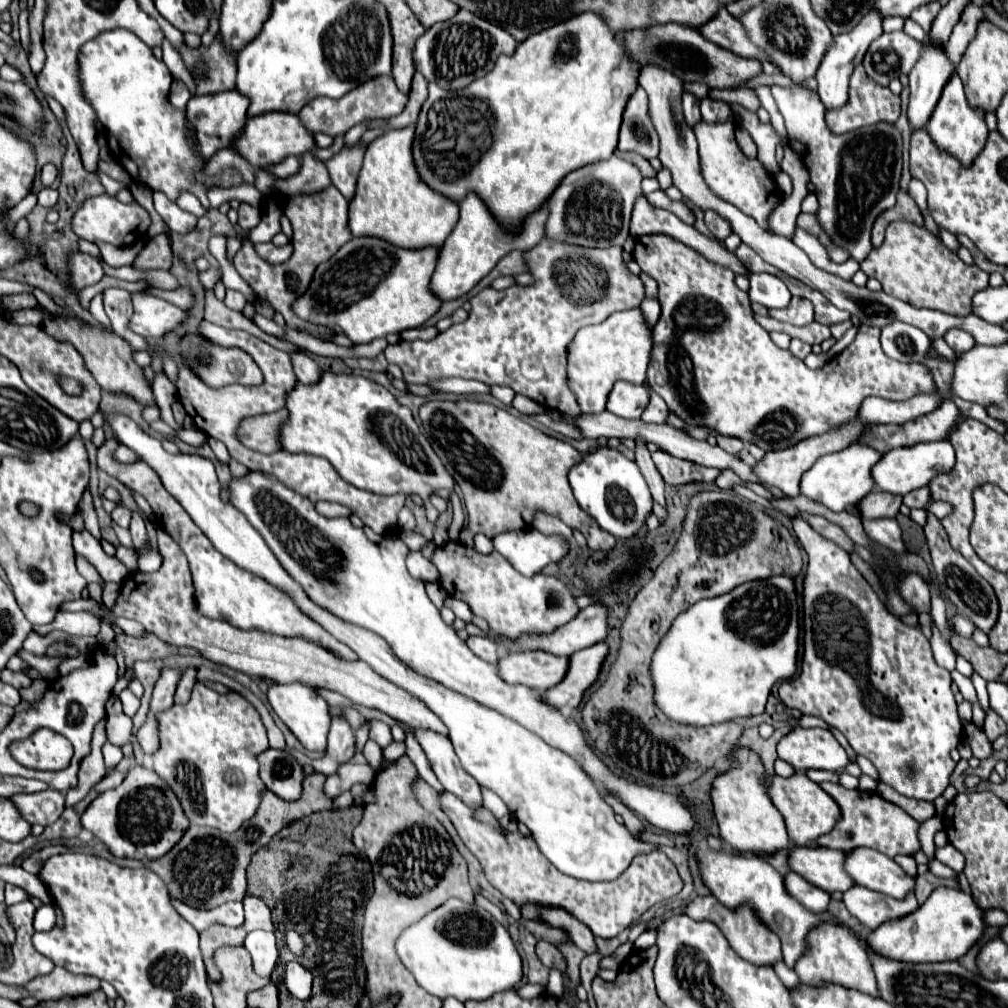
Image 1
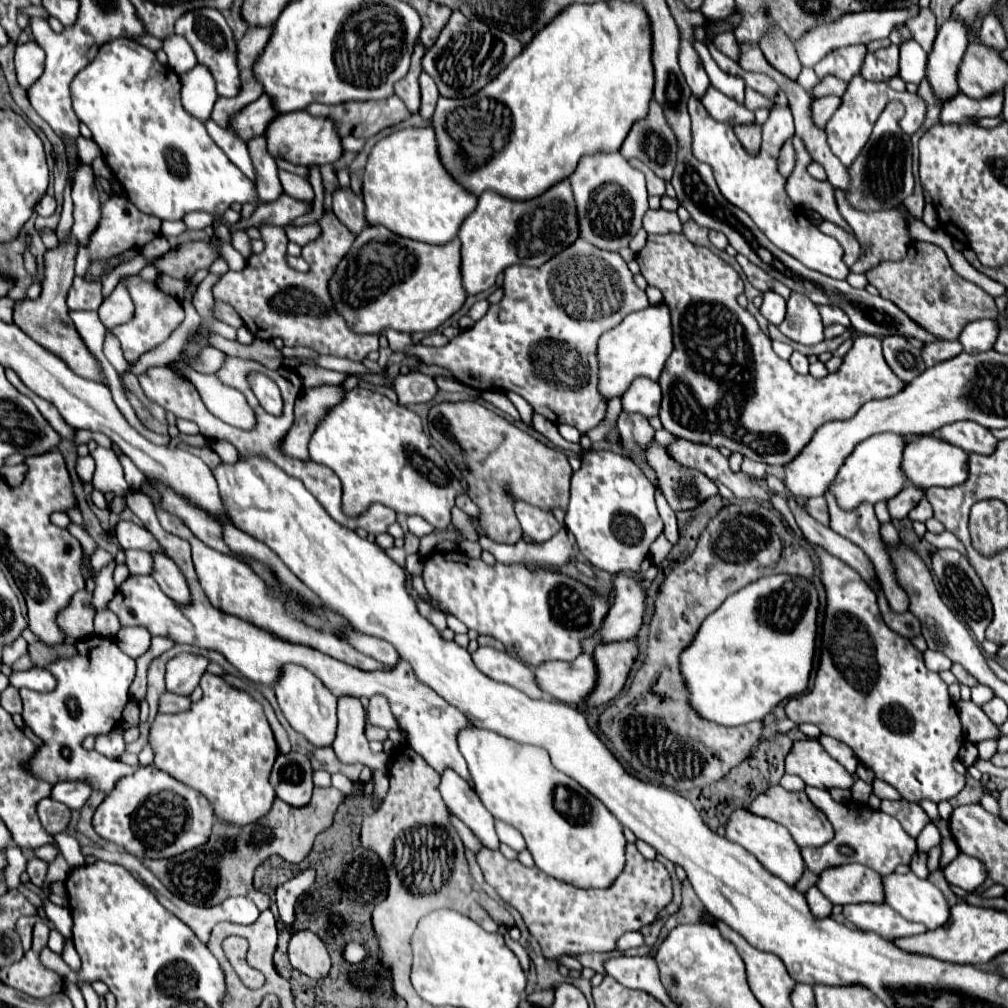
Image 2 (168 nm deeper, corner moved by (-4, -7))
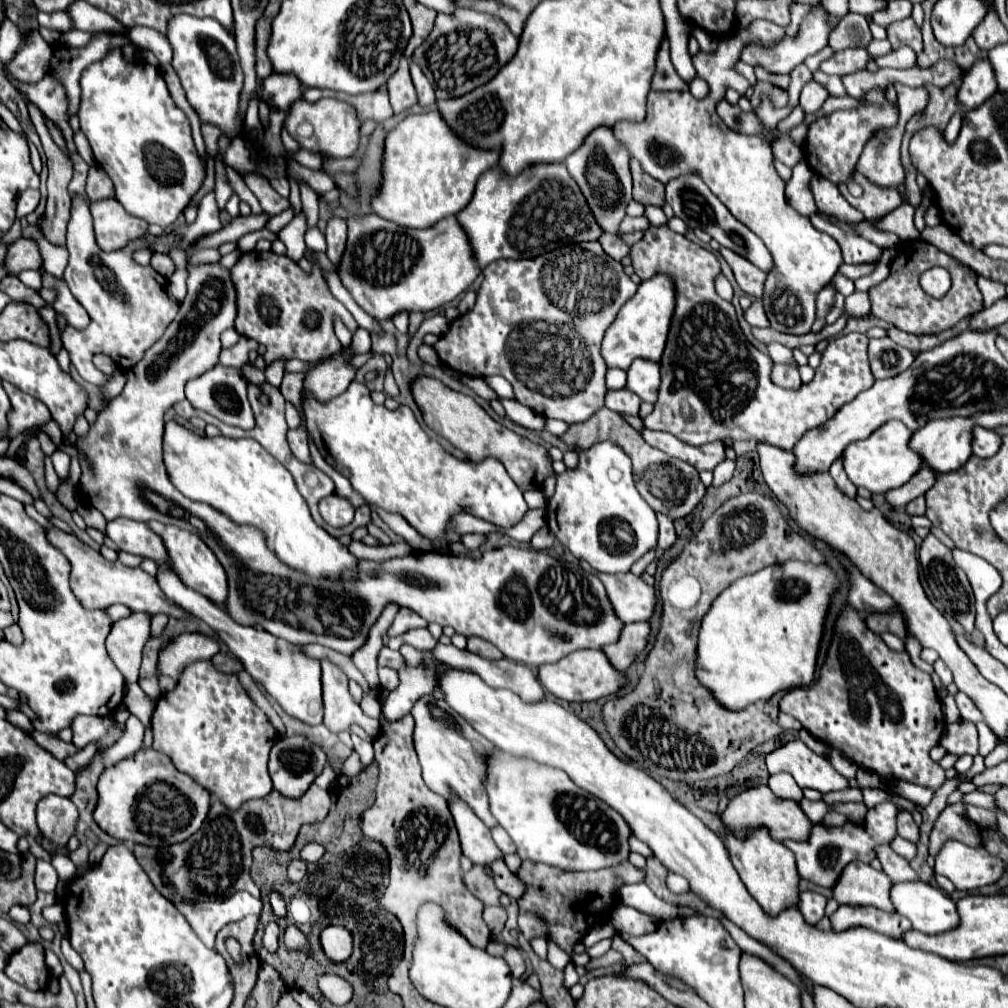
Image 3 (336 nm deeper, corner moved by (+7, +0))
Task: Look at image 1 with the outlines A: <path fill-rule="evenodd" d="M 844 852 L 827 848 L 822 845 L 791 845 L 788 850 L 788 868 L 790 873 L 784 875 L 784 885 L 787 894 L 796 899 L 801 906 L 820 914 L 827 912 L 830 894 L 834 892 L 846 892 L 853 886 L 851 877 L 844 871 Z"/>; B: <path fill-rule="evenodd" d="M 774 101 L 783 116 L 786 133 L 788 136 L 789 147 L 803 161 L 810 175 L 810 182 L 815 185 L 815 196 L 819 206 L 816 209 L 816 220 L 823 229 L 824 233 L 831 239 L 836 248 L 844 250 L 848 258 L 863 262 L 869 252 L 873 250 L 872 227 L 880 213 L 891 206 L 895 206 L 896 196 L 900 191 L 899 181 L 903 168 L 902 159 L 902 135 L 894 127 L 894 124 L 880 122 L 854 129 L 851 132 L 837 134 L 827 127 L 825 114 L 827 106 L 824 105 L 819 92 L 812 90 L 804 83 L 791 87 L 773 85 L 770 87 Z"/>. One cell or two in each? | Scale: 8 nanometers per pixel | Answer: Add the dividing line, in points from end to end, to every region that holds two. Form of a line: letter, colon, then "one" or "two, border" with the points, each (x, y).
A: two, border (790, 872), (796, 872), (829, 894)
B: one

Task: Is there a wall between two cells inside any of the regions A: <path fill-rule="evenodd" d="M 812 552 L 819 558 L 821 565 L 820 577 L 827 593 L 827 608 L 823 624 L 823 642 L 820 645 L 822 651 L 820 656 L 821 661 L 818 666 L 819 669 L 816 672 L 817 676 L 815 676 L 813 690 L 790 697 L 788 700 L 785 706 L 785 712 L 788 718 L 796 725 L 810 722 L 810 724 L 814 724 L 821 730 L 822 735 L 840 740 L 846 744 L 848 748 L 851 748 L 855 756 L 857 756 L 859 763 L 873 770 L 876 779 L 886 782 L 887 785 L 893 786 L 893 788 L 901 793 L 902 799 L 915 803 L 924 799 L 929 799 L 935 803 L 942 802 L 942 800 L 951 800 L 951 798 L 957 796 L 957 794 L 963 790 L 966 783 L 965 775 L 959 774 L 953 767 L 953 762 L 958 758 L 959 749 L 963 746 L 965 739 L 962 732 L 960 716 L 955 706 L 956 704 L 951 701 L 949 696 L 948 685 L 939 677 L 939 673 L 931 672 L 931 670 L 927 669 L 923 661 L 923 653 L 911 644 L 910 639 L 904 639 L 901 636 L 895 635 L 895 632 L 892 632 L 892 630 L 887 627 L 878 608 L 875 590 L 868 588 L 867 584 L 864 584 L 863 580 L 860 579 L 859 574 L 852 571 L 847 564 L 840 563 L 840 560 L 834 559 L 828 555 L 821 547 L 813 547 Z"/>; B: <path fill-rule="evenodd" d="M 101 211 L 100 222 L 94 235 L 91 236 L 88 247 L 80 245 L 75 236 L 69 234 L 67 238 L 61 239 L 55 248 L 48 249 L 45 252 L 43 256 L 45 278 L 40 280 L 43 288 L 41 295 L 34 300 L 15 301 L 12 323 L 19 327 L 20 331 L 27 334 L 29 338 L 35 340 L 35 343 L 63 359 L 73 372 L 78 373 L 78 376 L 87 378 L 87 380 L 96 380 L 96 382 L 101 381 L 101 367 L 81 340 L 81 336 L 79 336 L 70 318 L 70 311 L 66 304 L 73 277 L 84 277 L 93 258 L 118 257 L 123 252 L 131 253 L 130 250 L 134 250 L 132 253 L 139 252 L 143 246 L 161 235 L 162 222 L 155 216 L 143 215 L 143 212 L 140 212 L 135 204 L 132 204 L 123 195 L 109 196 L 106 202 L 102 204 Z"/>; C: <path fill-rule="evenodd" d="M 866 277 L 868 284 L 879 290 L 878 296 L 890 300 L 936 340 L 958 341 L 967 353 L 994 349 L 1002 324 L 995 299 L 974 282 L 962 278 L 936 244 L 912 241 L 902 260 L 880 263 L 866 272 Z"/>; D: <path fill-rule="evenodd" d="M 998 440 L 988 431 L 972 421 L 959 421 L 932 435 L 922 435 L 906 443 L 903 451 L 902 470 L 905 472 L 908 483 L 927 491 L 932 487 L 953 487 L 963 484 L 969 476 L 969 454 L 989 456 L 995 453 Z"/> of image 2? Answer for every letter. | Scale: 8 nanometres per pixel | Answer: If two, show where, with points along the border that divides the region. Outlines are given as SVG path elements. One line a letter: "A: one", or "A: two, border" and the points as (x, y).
A: one
B: two, border (79, 244), (77, 246), (77, 254), (74, 257), (74, 276)
C: two, border (998, 319), (980, 318), (972, 320), (960, 332), (958, 340)
D: two, border (933, 434), (935, 437), (958, 445), (969, 453)

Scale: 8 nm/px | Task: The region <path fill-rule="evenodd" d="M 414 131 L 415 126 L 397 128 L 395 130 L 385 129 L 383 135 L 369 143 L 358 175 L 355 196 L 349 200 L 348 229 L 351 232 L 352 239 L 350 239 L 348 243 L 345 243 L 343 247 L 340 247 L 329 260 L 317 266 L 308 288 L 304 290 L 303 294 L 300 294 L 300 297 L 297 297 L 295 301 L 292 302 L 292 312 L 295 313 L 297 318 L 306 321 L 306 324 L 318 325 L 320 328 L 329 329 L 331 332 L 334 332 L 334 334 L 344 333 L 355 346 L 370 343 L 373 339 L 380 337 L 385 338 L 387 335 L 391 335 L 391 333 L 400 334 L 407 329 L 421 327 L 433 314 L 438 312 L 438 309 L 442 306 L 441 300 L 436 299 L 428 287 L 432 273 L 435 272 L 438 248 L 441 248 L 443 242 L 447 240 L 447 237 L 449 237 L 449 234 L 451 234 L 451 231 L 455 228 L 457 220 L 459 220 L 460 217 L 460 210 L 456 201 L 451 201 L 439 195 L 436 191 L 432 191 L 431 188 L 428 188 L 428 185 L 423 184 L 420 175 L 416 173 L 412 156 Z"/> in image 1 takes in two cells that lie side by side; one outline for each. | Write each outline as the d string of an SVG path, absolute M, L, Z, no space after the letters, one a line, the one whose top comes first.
M415 126L386 130L367 146L356 183L355 196L349 200L348 229L352 238L371 237L401 249L441 248L460 217L456 201L451 201L423 184L412 156Z
M352 238L329 260L317 266L308 288L292 302L292 312L306 324L318 325L334 334L344 333L355 346L385 338L391 333L400 334L407 329L421 327L442 306L441 300L436 299L428 289L437 257L438 248L409 250L377 238Z

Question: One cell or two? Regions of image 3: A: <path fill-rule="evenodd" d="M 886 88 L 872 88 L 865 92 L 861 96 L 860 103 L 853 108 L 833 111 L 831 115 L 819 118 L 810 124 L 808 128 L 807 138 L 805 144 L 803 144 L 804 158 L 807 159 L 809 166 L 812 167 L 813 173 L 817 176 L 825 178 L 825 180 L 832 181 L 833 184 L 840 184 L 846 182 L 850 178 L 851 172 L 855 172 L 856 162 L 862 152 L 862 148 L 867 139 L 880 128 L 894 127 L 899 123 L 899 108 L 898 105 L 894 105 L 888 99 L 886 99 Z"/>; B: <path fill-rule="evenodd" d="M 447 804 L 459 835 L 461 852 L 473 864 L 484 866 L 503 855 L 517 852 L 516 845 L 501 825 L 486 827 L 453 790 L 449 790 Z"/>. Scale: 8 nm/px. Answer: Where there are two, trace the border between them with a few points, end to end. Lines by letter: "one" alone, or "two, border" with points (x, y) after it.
A: one
B: two, border (491, 828), (491, 838), (503, 854)

